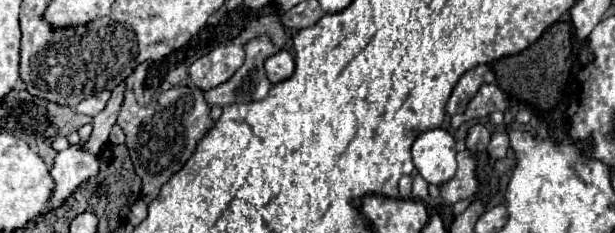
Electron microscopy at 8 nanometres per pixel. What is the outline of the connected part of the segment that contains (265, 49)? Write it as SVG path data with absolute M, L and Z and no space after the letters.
M266 37L252 39L246 47L244 65L222 85L206 91L206 101L214 107L226 103L248 103L264 99L272 87L264 73L264 59L274 53L274 45Z

